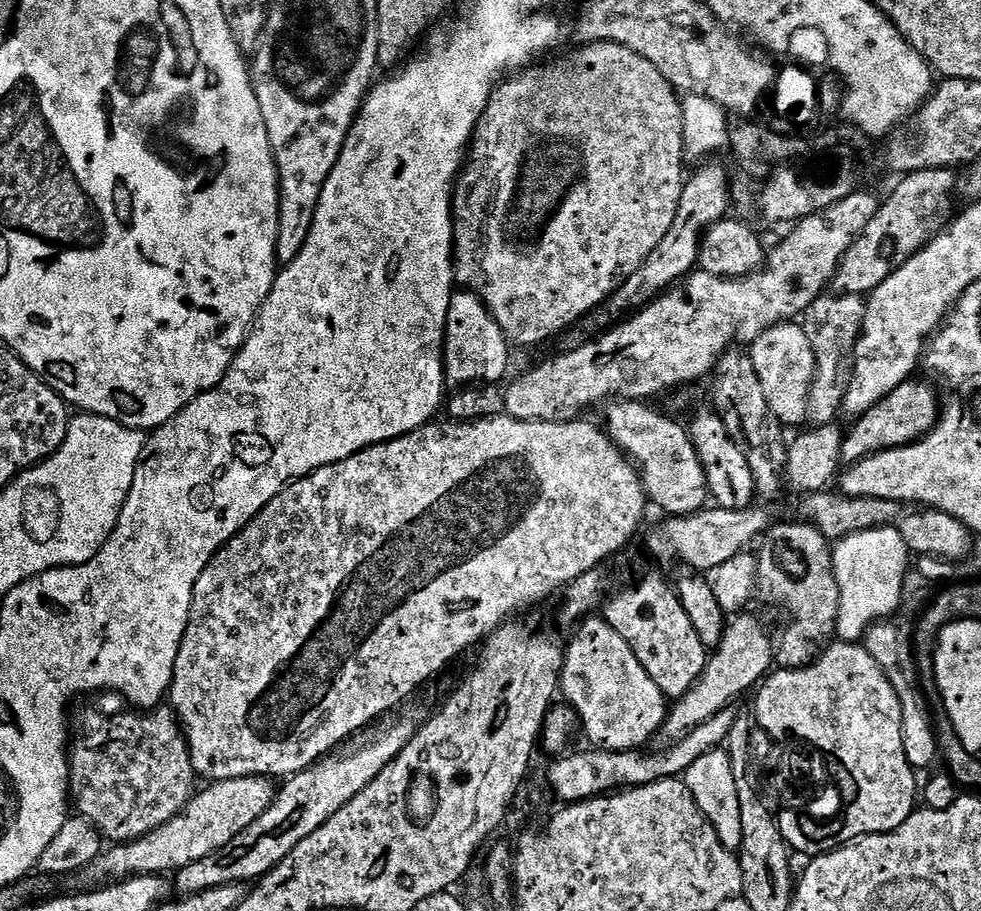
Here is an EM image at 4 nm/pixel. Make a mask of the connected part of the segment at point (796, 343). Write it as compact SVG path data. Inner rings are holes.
M796 322L777 324L768 329L750 346L754 370L760 379L762 394L770 402L770 410L785 426L800 424L810 416L812 379L816 376L816 354L807 331Z

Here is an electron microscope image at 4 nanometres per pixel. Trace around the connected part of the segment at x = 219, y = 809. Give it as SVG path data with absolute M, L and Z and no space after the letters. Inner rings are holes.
M243 776L233 780L218 780L207 785L208 789L197 791L173 820L155 828L138 840L117 843L109 850L101 851L88 865L86 875L92 880L116 882L129 874L175 873L210 854L214 854L226 842L238 838L246 826L250 826L271 806L277 789L266 776Z

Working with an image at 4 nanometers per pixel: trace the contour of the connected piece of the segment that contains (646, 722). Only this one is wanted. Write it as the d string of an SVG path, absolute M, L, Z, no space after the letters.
M588 618L579 625L578 631L580 633L576 636L576 641L573 644L569 643L566 648L566 655L564 657L562 669L562 696L565 696L567 703L574 709L579 721L582 723L582 732L585 732L590 739L593 740L593 745L599 746L604 750L611 750L613 752L627 752L629 750L643 749L643 744L655 734L656 731L663 729L666 724L666 697L662 690L658 690L658 686L650 678L650 674L646 674L646 670L642 666L642 662L638 662L638 658L634 654L634 650L626 642L626 638L622 638L622 634L618 634L618 630L614 630L608 625L607 619L600 618L600 620L592 620L596 618Z

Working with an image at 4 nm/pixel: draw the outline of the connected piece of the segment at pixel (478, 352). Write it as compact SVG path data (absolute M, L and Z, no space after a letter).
M460 290L452 297L448 311L448 331L444 337L444 379L449 385L472 386L477 382L492 386L508 372L510 341L475 292Z

